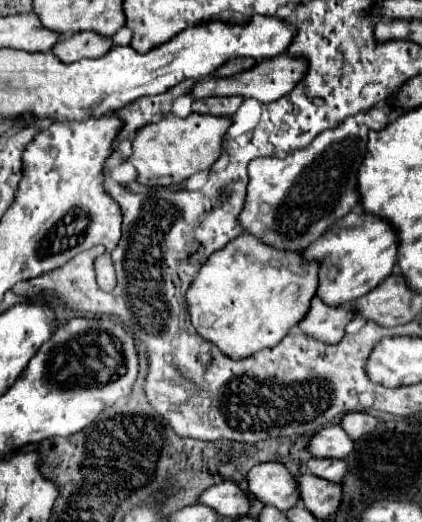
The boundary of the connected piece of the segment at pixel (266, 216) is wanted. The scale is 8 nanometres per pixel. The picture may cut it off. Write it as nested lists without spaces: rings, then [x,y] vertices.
[[[390,106],[372,108],[366,114],[346,118],[342,126],[326,130],[302,150],[294,150],[284,158],[256,158],[248,164],[248,192],[238,224],[244,232],[258,236],[268,246],[286,252],[302,252],[318,240],[328,226],[344,218],[352,210],[360,210],[356,180],[358,168],[366,152],[370,130],[386,126]]]

